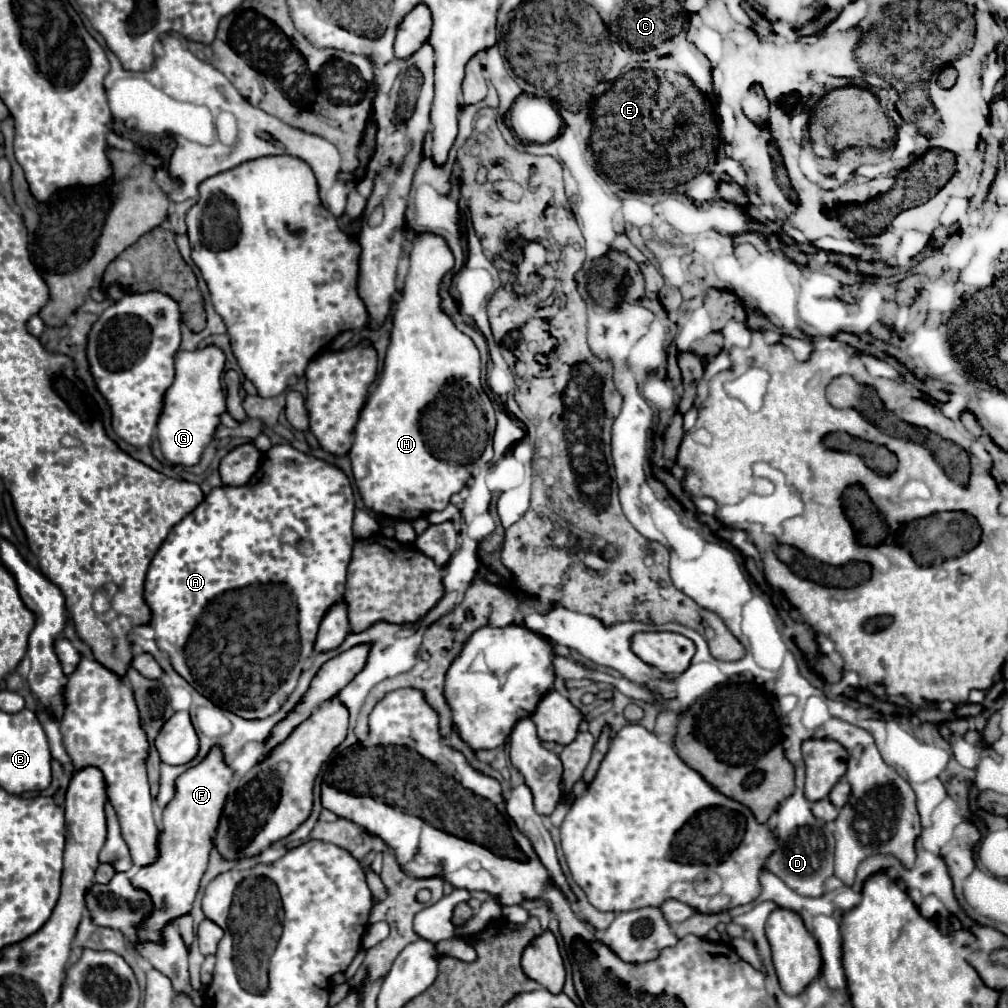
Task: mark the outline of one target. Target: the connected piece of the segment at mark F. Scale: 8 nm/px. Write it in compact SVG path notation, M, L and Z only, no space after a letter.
M213 745L207 757L187 769L175 781L175 797L163 809L159 823L157 859L151 865L139 867L135 875L135 887L149 891L155 913L139 927L139 939L161 939L161 927L167 921L191 911L191 903L199 889L199 881L207 869L209 853L213 849L213 837L219 827L219 819L229 795L229 783L233 781L233 769L225 763L219 745Z

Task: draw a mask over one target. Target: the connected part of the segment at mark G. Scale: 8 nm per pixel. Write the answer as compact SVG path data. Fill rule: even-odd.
M207 345L203 349L195 351L179 351L175 357L175 381L173 385L165 391L163 399L163 411L159 417L157 425L157 435L161 443L161 451L167 461L173 465L195 465L205 449L205 445L213 439L215 429L219 425L219 417L225 413L225 393L221 387L221 375L225 373L225 353L215 347Z

